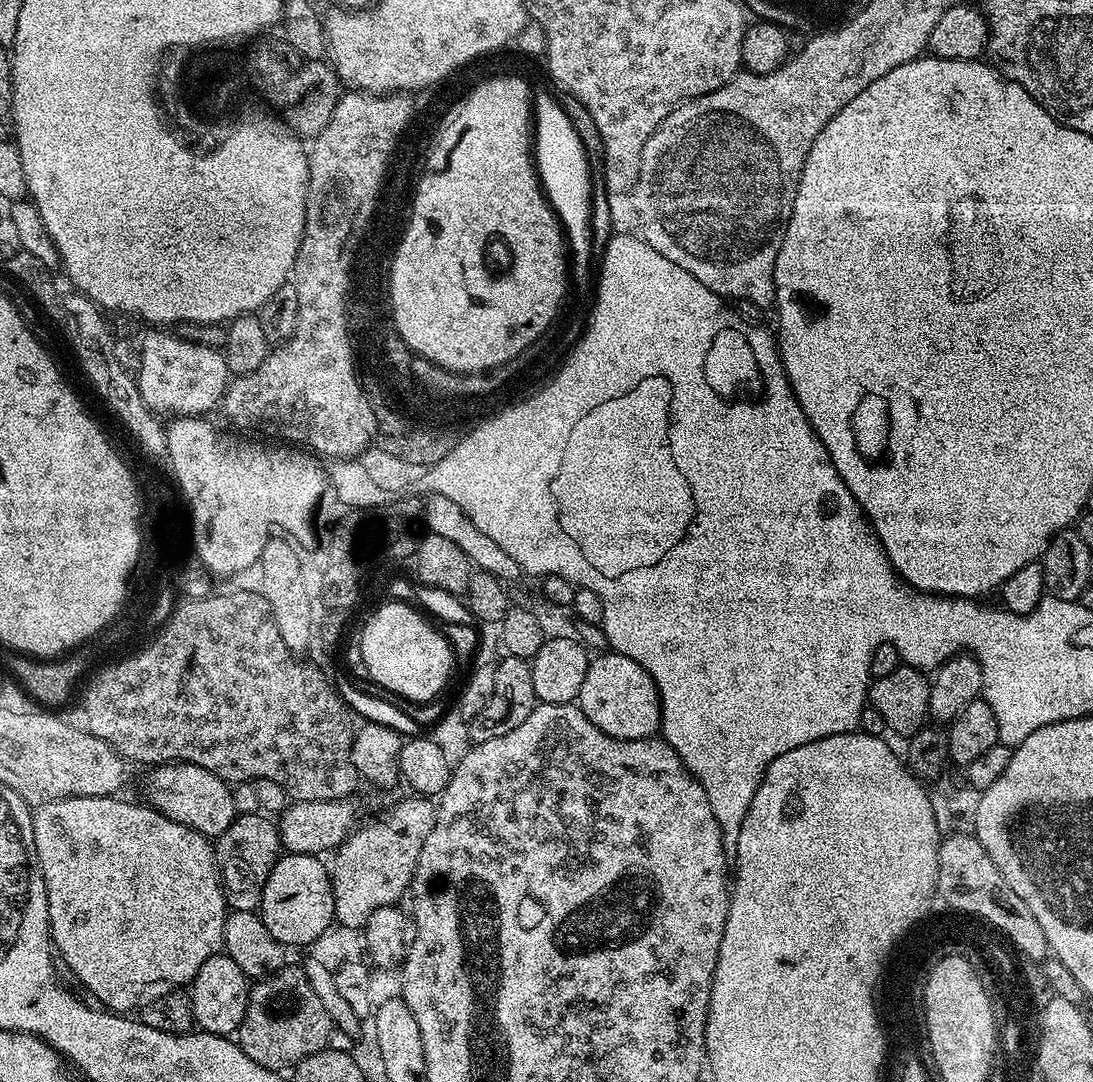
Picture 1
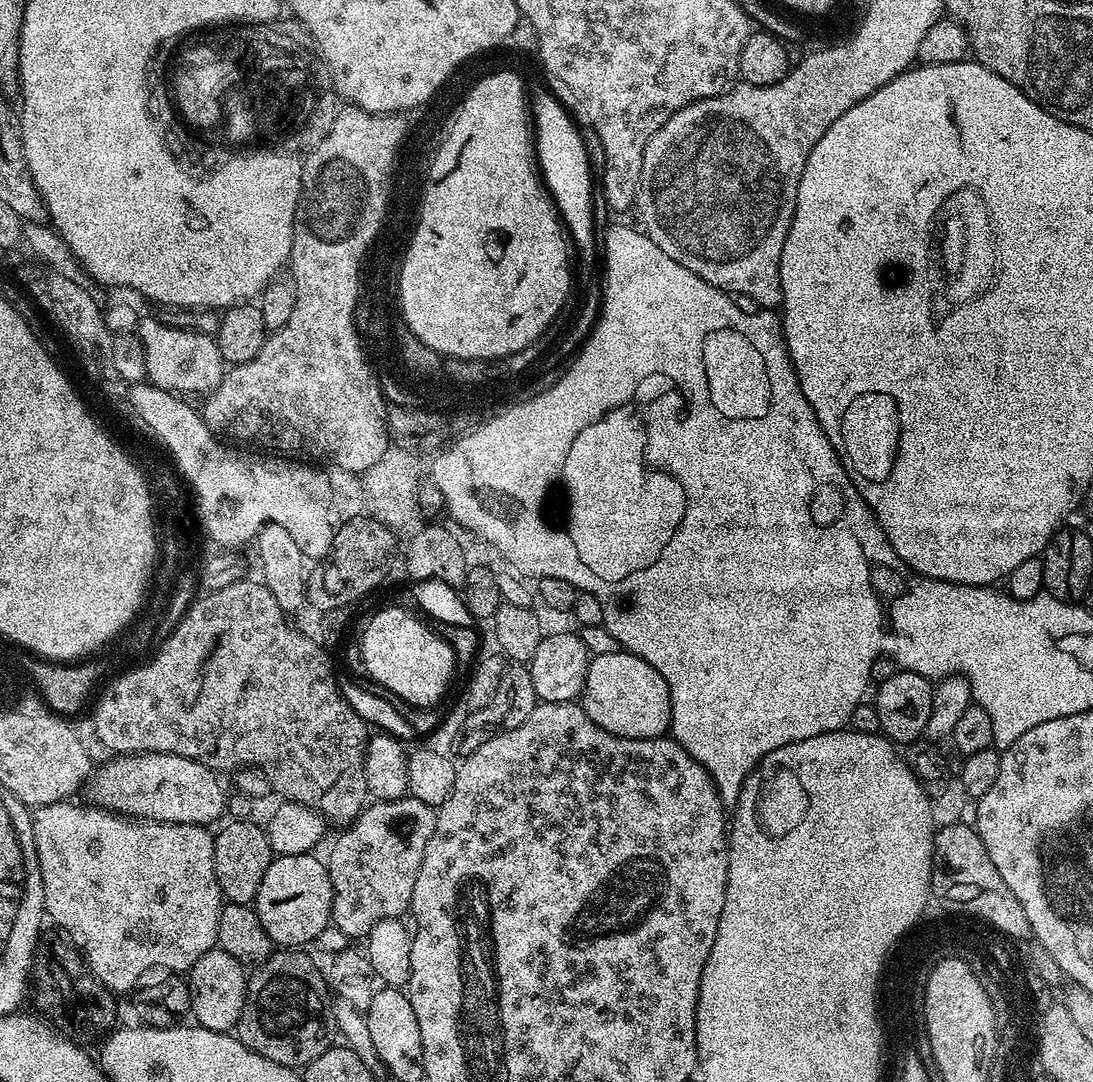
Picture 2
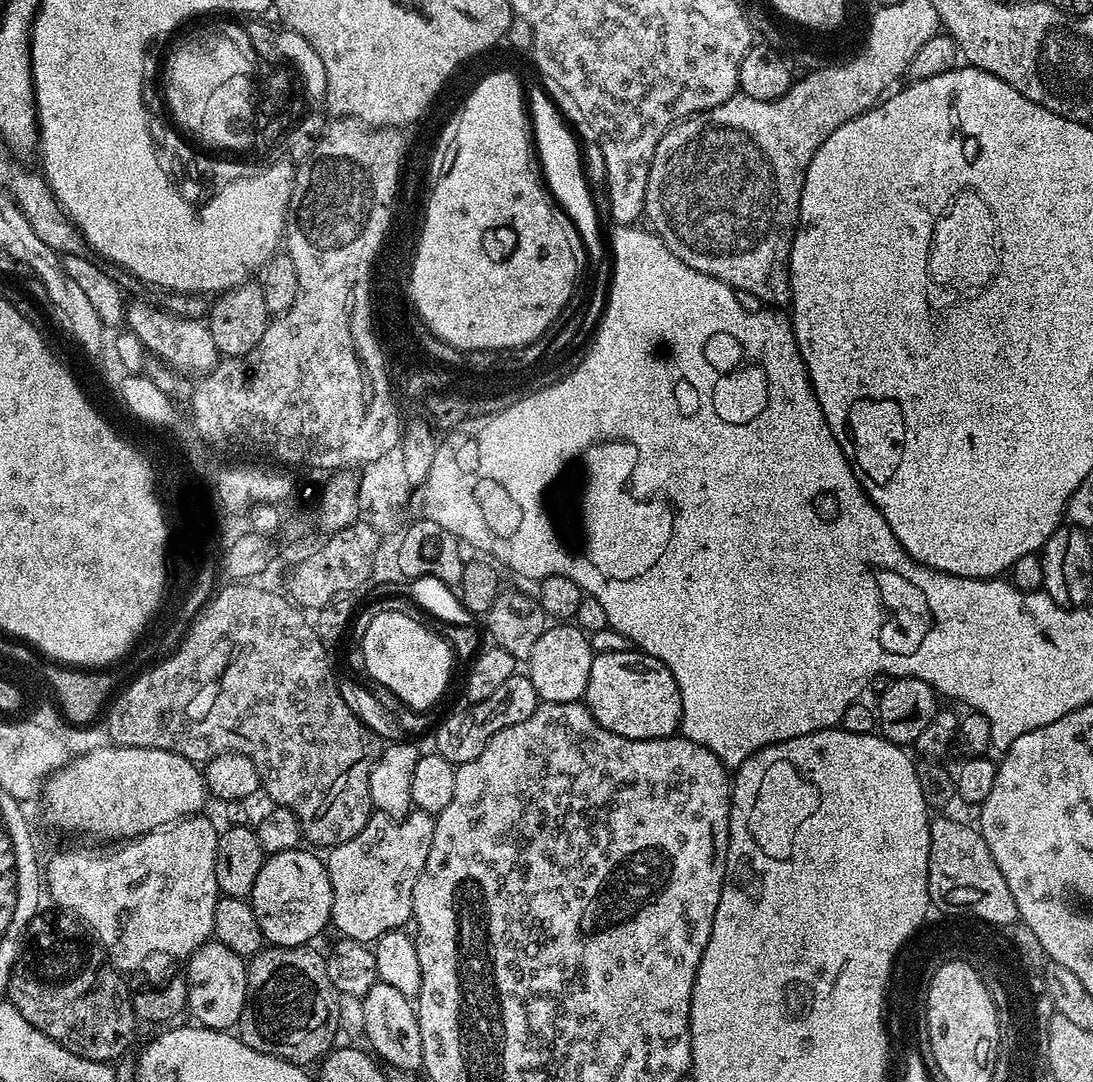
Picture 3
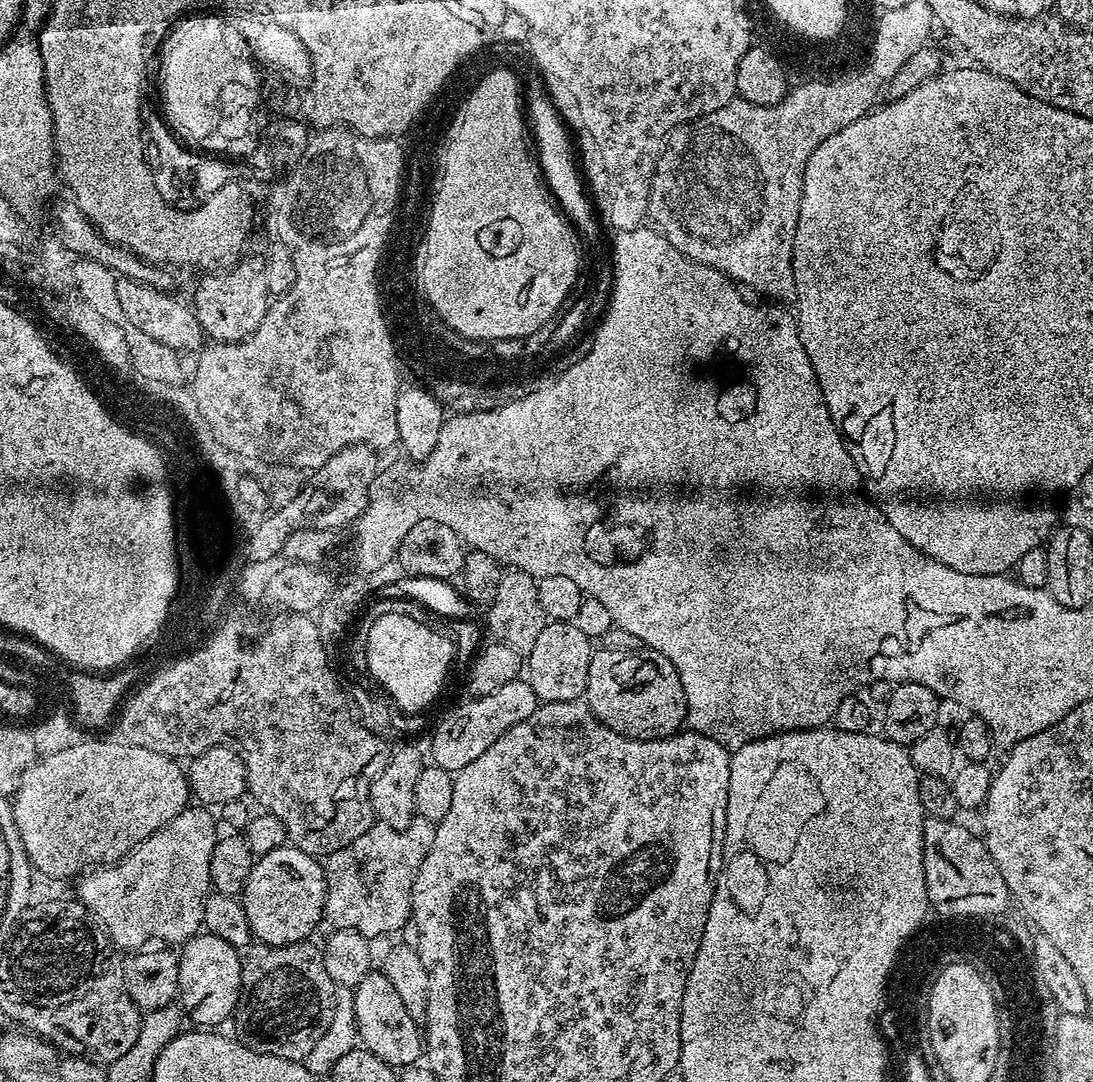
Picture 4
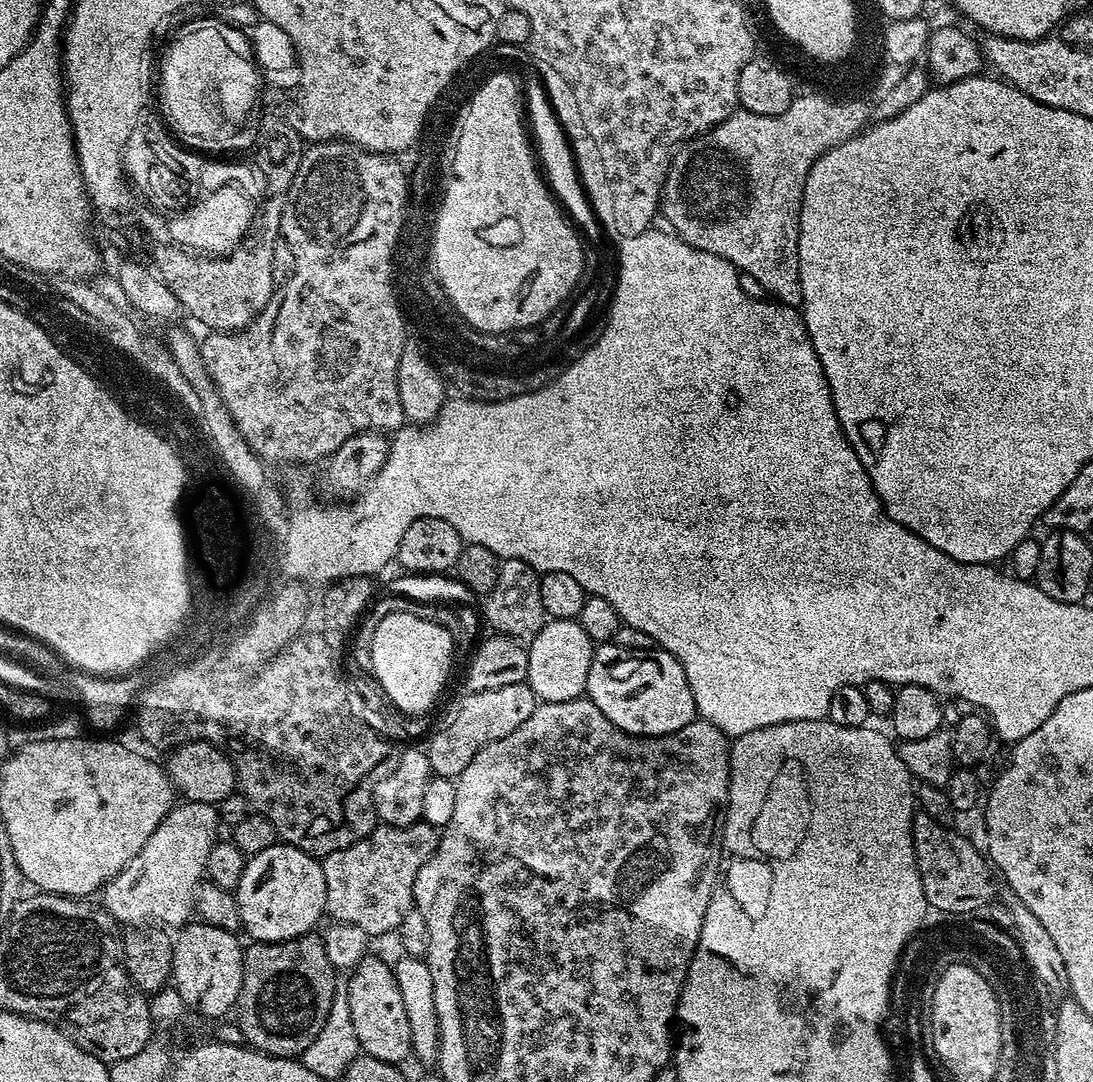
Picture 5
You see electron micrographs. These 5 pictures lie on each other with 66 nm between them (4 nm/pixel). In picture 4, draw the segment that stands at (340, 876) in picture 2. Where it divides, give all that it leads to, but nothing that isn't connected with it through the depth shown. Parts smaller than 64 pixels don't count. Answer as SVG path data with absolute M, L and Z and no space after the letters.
M419 818L412 821L410 826L395 828L374 822L366 834L354 838L350 846L342 850L334 850L323 861L324 877L326 878L326 898L324 899L324 915L327 923L333 929L349 927L367 938L384 936L387 932L399 933L404 925L412 919L412 891L414 878L418 878L418 866L430 854L430 846L434 846L436 824L431 820Z

